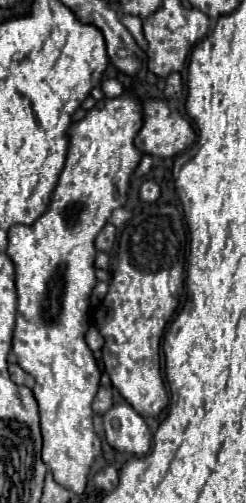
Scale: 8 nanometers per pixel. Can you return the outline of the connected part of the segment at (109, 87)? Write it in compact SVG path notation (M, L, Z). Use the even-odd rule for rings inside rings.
M108 78L108 80L102 82L102 92L104 92L104 96L108 96L108 98L116 98L116 96L120 96L120 94L124 92L124 88L122 88L122 84L120 84L118 80Z

